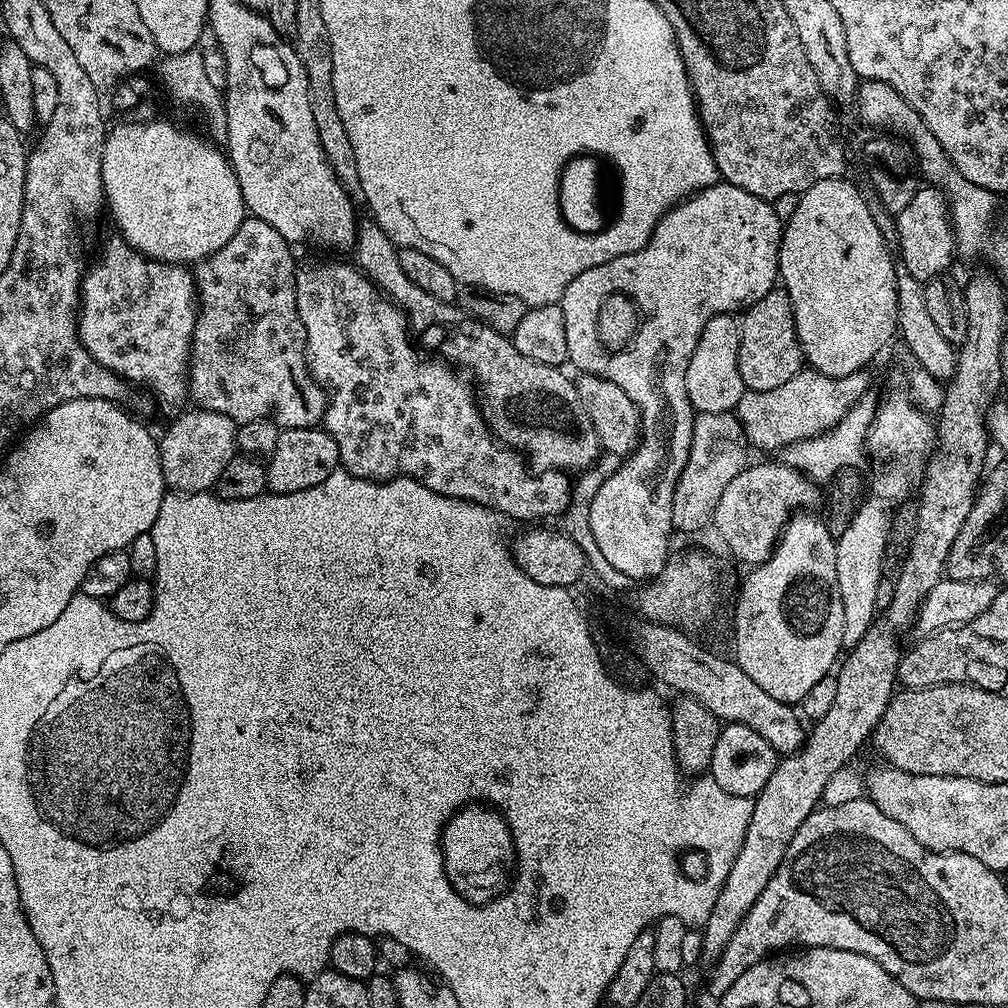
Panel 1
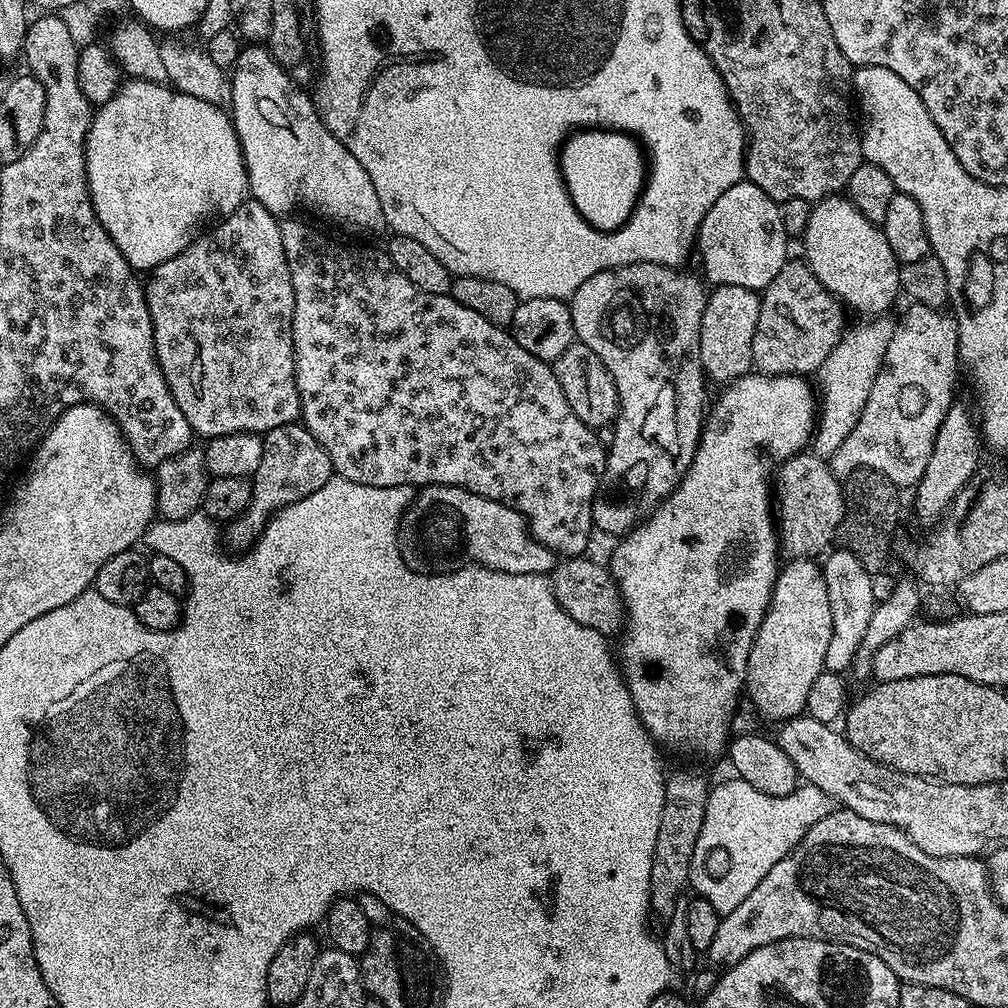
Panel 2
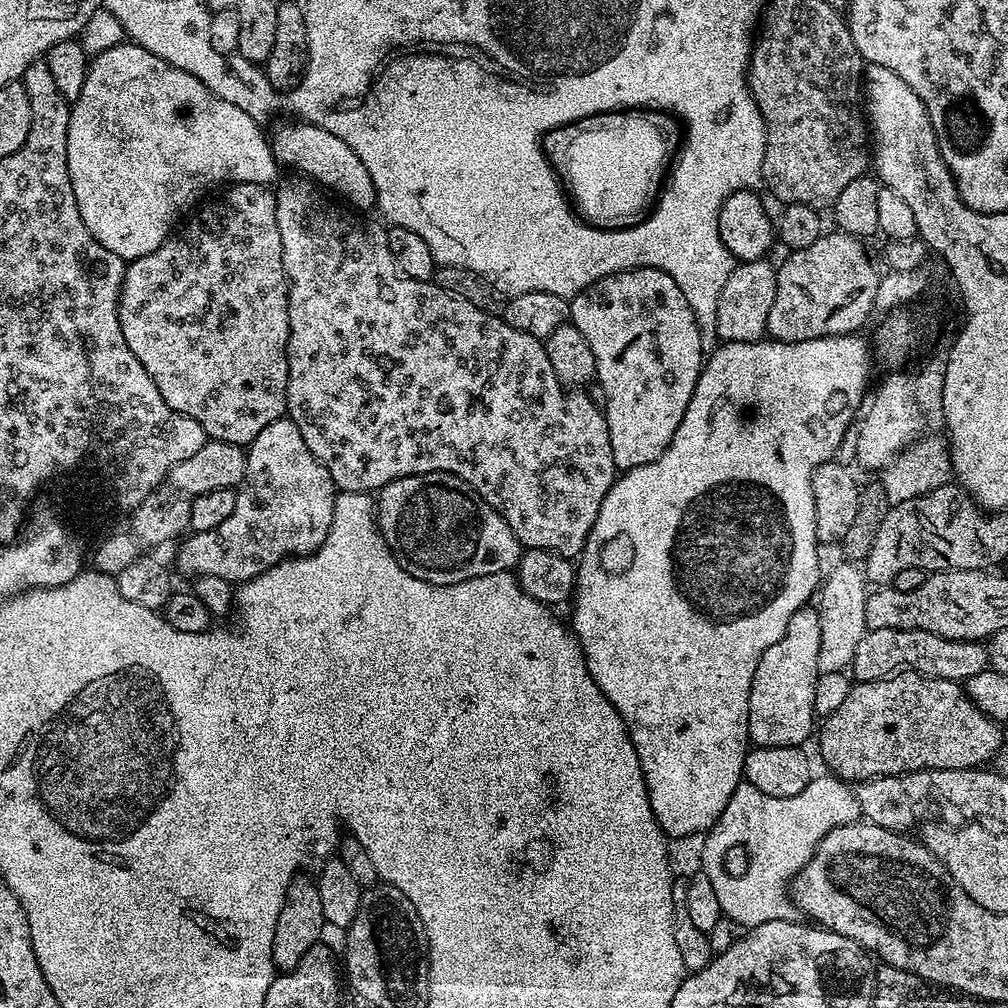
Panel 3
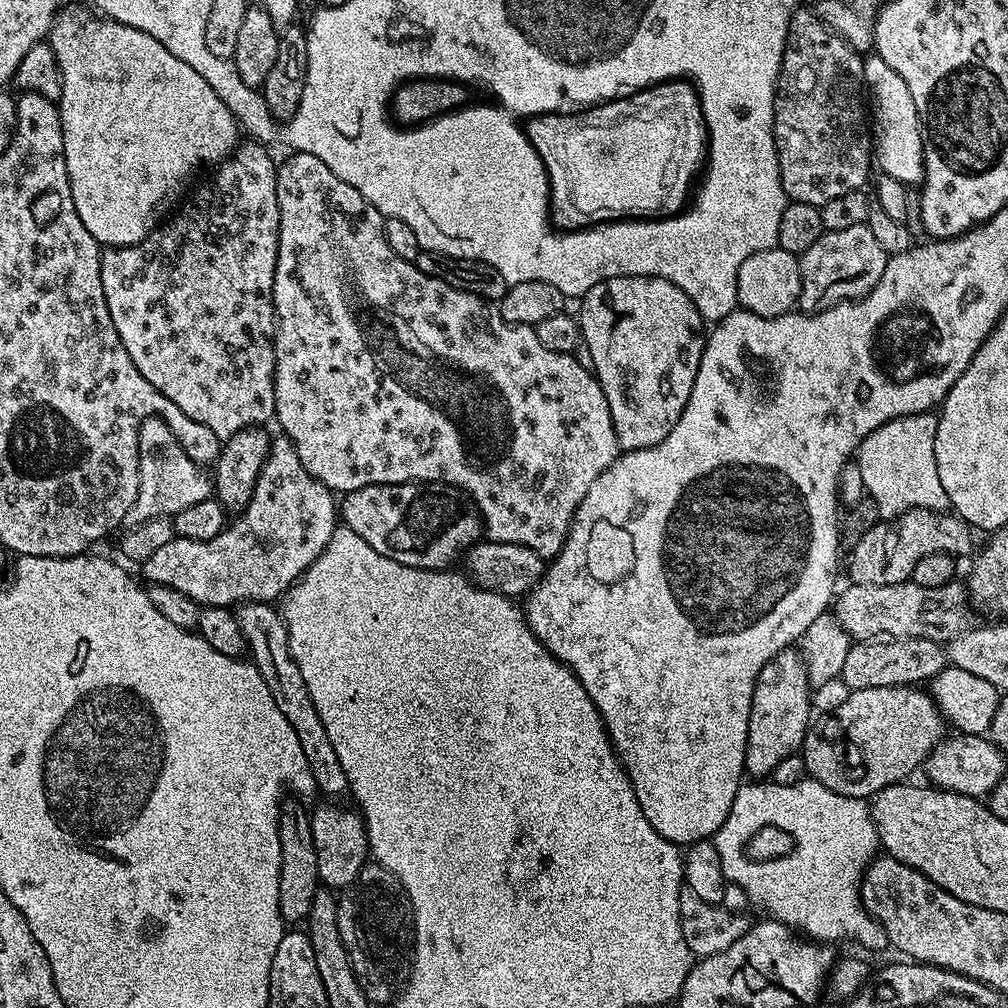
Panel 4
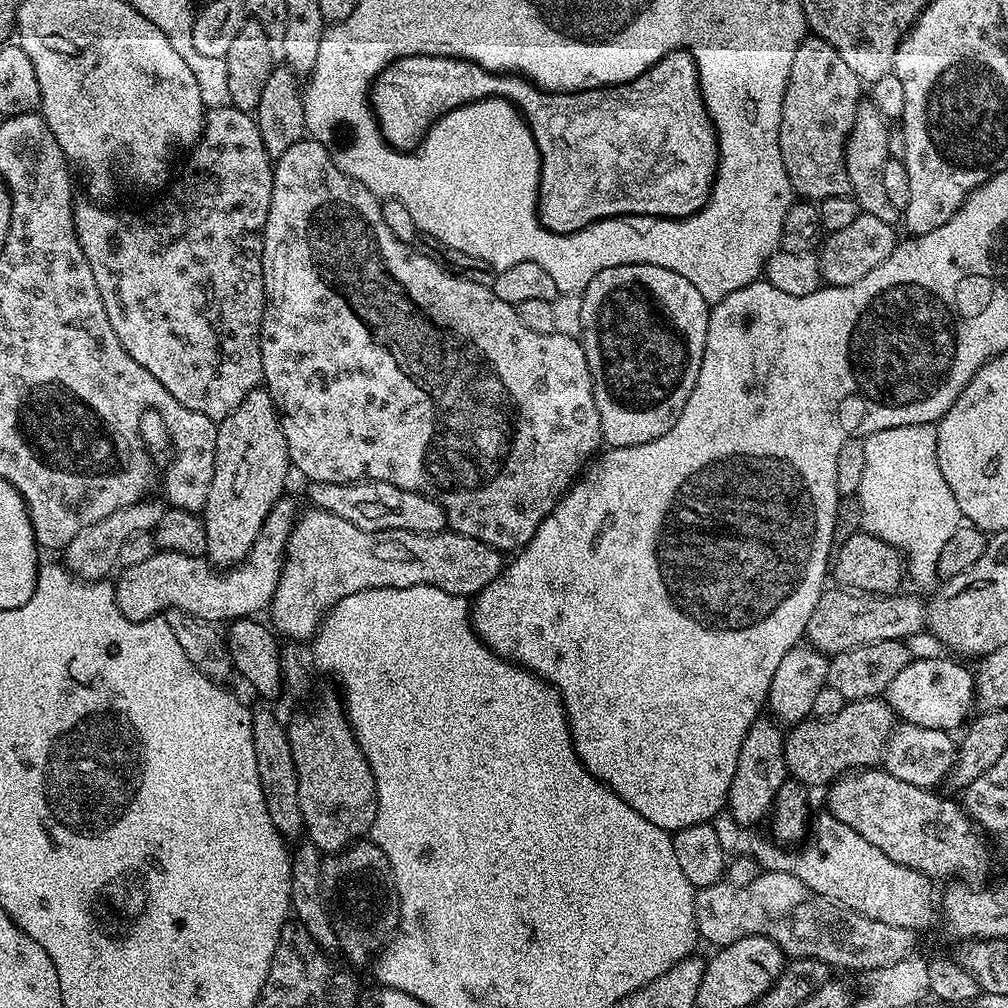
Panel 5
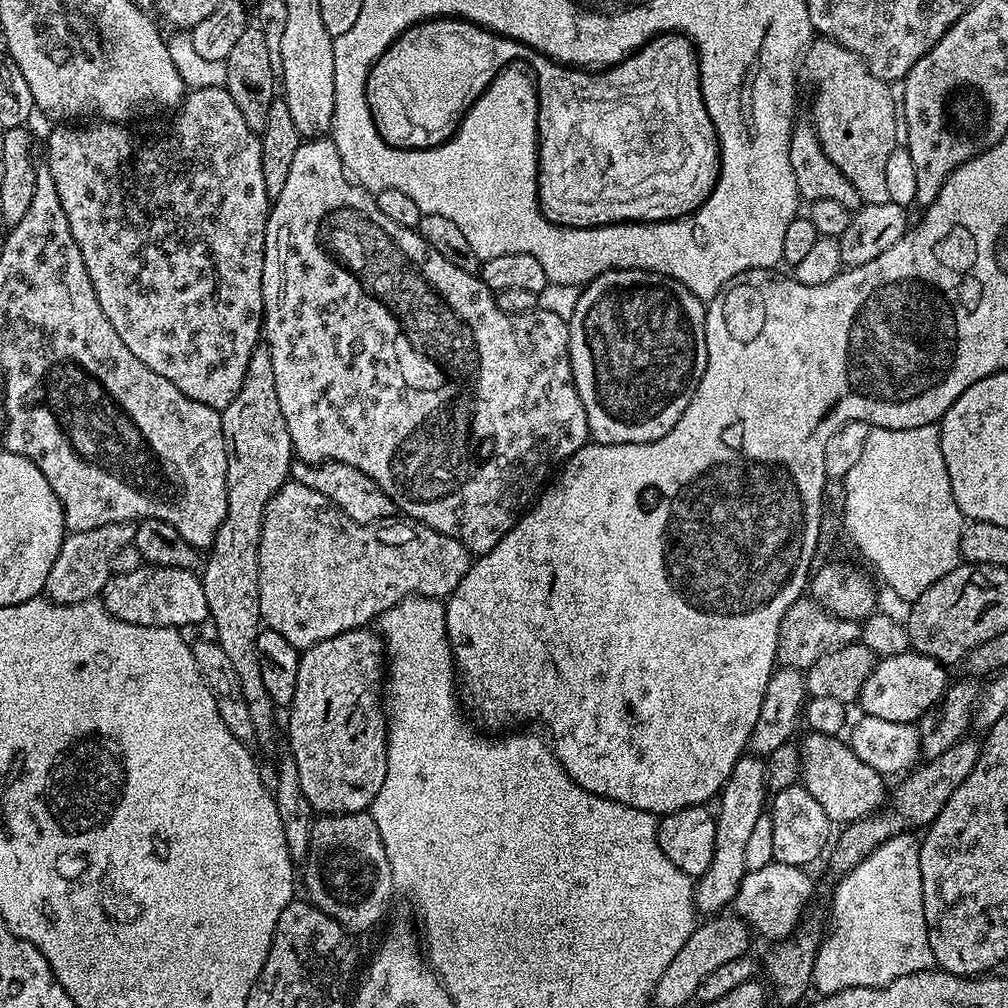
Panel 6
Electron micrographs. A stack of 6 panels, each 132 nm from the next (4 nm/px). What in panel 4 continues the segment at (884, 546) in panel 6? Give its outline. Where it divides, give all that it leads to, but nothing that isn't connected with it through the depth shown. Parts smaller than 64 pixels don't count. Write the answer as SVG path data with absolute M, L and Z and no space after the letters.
M935 411L899 416L897 420L888 420L878 426L860 443L854 460L862 470L865 493L876 503L877 513L881 517L898 518L911 508L929 508L932 512L943 512L949 507L946 490L942 490L942 481L938 479L938 462L934 462L934 434L938 434L936 418Z

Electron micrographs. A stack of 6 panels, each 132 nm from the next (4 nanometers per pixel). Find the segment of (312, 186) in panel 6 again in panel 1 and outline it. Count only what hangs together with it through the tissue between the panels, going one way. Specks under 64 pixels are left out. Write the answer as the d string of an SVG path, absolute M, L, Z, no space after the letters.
M308 260L299 265L296 270L296 297L298 298L298 314L304 323L306 330L306 350L304 360L308 364L308 373L323 388L328 398L328 408L324 411L322 427L329 432L338 442L338 454L343 471L349 472L363 480L383 482L397 478L416 480L422 486L429 488L431 492L437 492L443 496L449 496L455 500L469 500L475 504L481 504L492 508L496 512L503 512L505 516L516 520L528 520L524 522L544 522L547 516L563 517L567 513L572 502L573 481L567 472L542 472L533 474L521 453L503 445L495 436L480 411L477 397L473 389L460 381L461 373L455 367L449 366L443 359L429 358L422 354L421 349L414 343L408 327L408 318L400 305L389 300L373 281L369 280L355 263L343 264L340 260Z

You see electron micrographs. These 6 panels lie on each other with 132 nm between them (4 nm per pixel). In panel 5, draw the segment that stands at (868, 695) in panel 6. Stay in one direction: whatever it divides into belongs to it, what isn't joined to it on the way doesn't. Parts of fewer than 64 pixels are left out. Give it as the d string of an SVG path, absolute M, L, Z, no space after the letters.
M947 655L938 658L913 659L906 666L902 666L894 682L890 682L883 699L887 700L893 713L903 723L951 733L952 728L958 727L960 723L963 725L969 719L968 711L973 711L976 691L973 669L963 668L959 664L961 663L959 659L948 659Z

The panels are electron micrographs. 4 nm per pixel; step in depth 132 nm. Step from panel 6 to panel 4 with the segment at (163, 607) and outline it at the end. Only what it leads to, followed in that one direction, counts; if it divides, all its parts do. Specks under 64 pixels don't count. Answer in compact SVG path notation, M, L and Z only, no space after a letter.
M276 434L271 437L268 457L252 491L252 501L233 520L236 521L233 524L231 521L223 532L206 542L194 542L181 536L166 542L166 546L142 561L143 579L149 585L161 584L182 590L182 594L197 604L210 608L239 606L250 600L263 604L279 601L328 547L338 526L338 500L332 489L302 466L302 458L298 458L298 450L294 450L288 437Z

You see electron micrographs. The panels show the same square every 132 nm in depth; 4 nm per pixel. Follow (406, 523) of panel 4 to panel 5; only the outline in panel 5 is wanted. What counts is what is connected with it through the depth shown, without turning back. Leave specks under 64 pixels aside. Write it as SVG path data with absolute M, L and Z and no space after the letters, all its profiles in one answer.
M357 480L350 484L312 482L307 487L308 496L315 507L326 510L330 514L338 514L338 518L346 518L346 522L354 522L354 526L367 532L406 530L430 536L433 532L443 532L446 528L444 507L437 500L417 492L402 490L381 480Z

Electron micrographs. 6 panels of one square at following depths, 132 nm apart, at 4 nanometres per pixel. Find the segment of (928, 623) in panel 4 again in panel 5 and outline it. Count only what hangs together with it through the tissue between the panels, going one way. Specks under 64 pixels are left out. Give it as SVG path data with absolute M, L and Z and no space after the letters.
M840 586L825 587L824 593L818 598L818 606L814 606L814 614L810 614L807 643L831 658L840 652L854 650L858 646L870 646L883 640L905 641L908 636L926 628L926 604L916 596L904 595L869 596Z

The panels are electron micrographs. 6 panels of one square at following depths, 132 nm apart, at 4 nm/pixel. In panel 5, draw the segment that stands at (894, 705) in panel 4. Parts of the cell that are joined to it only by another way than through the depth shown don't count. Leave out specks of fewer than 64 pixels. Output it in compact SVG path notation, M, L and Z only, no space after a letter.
M883 698L849 700L842 714L834 714L834 718L809 718L791 725L784 738L789 777L799 780L809 789L823 789L847 773L879 765L893 727L892 707Z

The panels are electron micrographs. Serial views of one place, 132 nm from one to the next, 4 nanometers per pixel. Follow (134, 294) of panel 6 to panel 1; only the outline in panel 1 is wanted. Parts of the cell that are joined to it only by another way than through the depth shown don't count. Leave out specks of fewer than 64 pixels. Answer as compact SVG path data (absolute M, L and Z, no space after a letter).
M245 218L238 226L234 238L222 246L213 256L199 261L194 268L196 281L196 295L198 297L198 311L196 313L196 335L192 337L192 355L188 361L188 394L191 403L198 408L205 408L218 414L226 414L237 425L250 422L254 418L268 418L276 421L281 429L286 428L314 428L324 419L324 411L328 408L328 398L323 388L319 387L308 373L308 364L304 360L306 350L306 330L302 318L298 314L298 298L296 297L296 270L298 260L292 257L293 249L288 241L266 222L255 218Z

